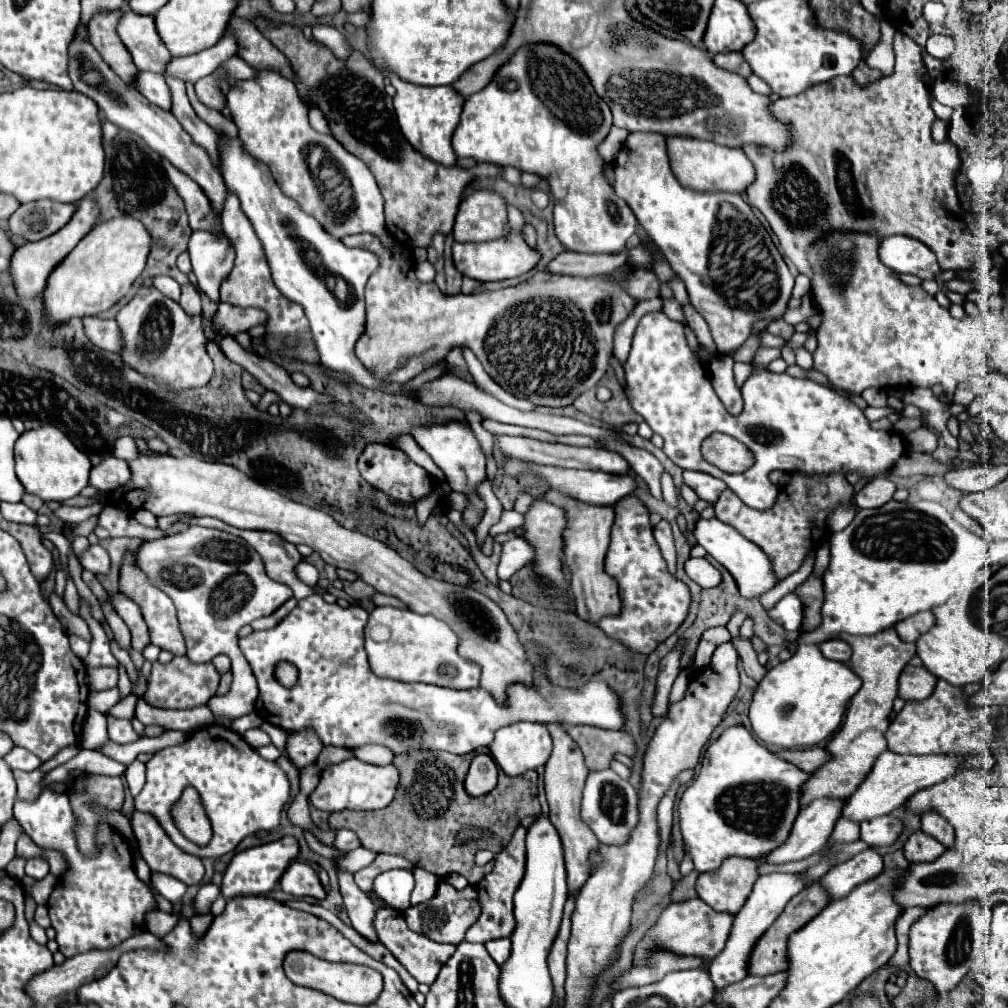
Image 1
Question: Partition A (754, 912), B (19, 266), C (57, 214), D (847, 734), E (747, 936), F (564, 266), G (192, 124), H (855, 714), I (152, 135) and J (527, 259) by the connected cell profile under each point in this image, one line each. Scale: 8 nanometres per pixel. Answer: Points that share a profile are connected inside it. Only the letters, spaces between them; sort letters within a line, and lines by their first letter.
A E
B
C
D H
F
G
I
J

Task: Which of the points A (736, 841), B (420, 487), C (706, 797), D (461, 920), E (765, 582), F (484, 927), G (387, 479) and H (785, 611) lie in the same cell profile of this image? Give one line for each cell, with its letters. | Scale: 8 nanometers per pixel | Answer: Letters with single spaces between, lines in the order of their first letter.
A C
B G
D
E
F
H

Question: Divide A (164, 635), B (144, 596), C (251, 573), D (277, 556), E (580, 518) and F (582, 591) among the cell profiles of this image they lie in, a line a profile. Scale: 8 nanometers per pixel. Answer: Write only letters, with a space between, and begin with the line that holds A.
A B
C
D
E F

